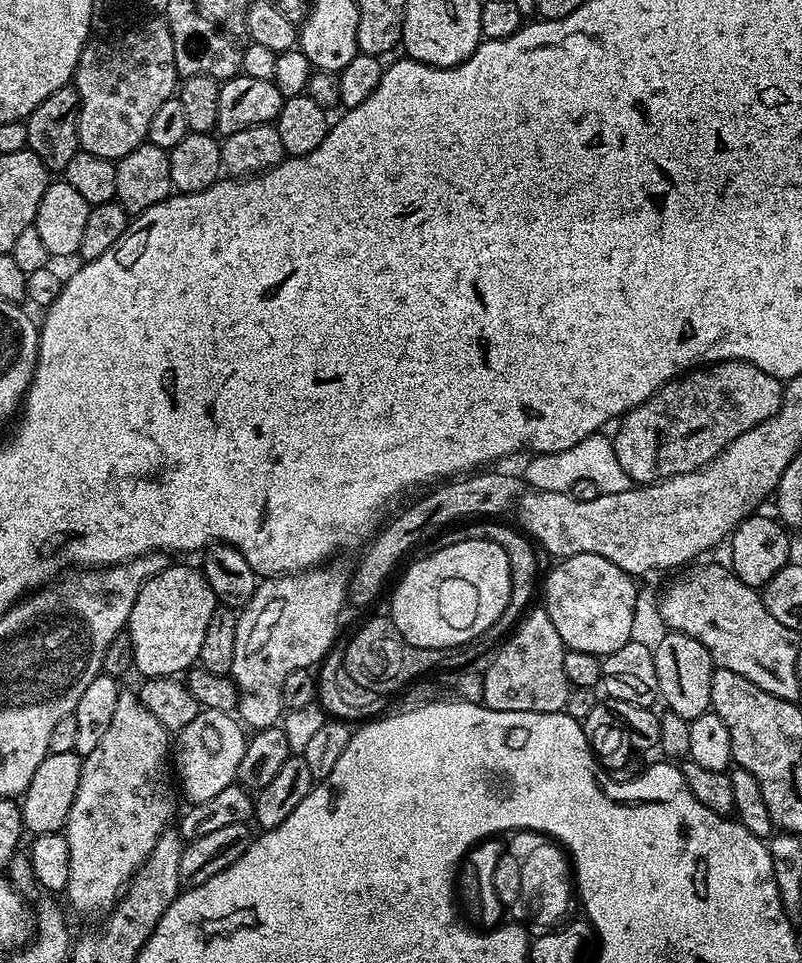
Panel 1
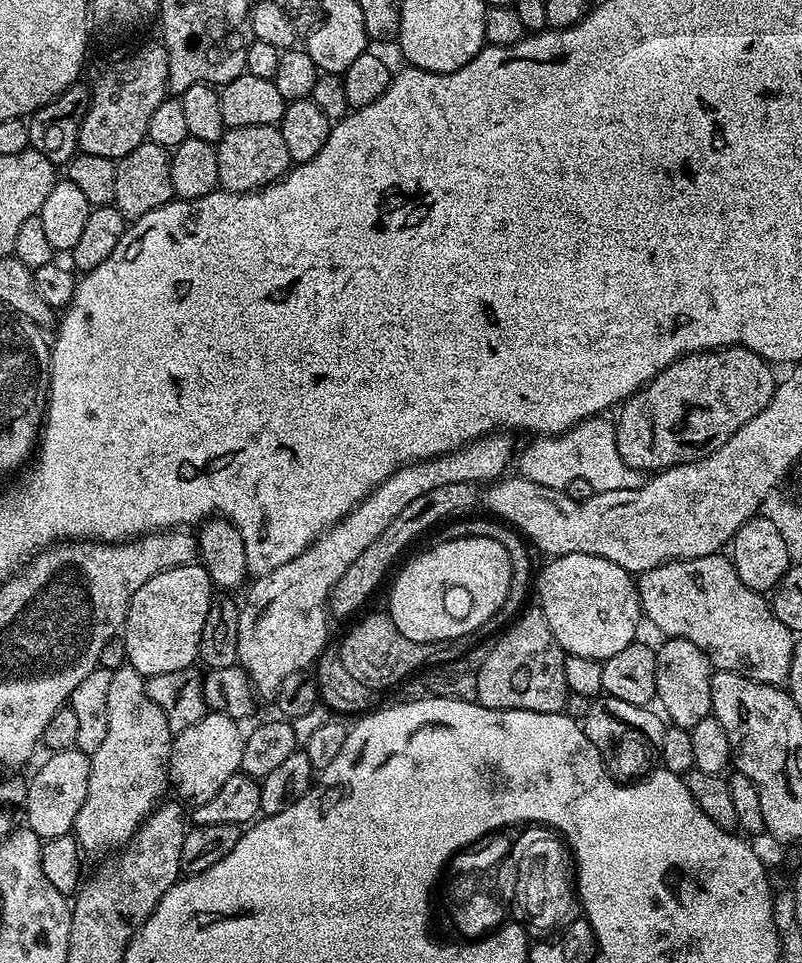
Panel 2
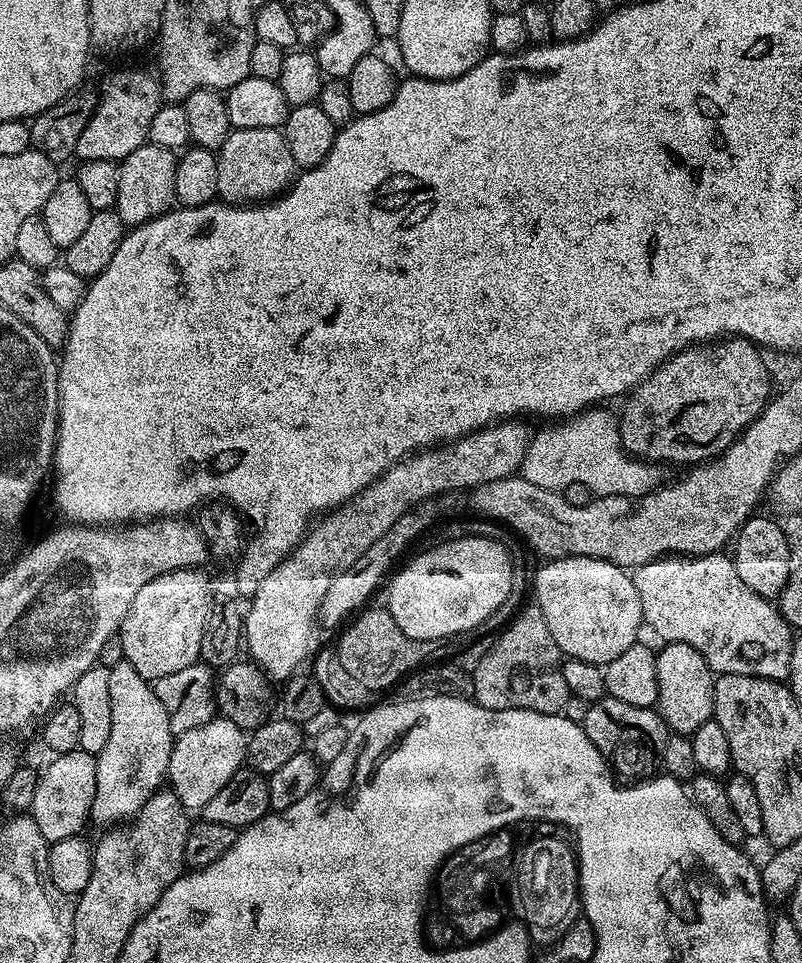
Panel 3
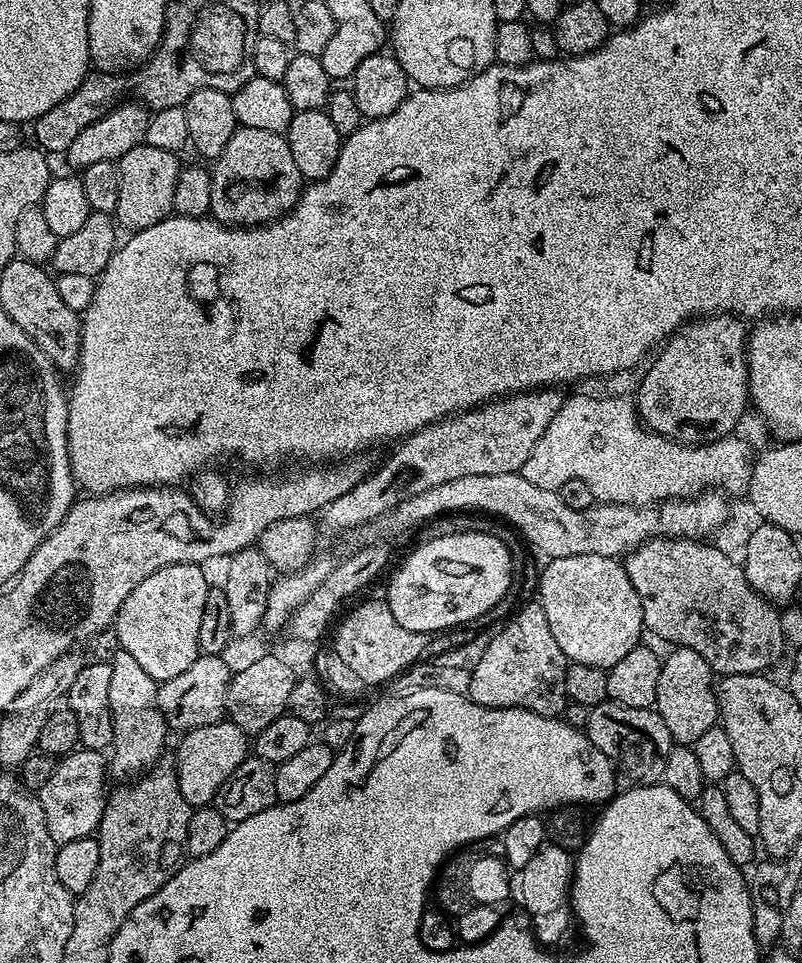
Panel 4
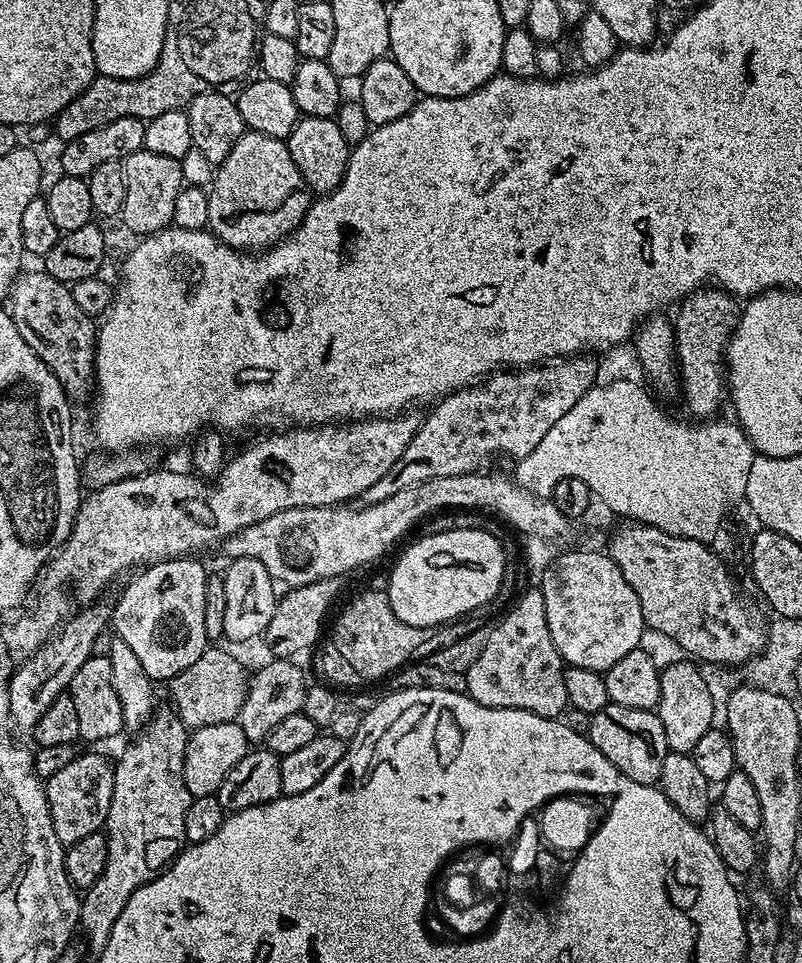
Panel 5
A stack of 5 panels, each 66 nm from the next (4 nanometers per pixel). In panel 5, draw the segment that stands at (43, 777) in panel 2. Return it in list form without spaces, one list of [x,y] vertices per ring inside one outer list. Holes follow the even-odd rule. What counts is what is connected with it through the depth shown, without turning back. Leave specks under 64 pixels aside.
[[[88,752],[85,756],[78,754],[68,766],[46,780],[46,791],[58,842],[65,846],[78,842],[78,838],[86,838],[86,834],[103,829],[110,810],[110,798],[114,794],[113,761],[96,752]]]

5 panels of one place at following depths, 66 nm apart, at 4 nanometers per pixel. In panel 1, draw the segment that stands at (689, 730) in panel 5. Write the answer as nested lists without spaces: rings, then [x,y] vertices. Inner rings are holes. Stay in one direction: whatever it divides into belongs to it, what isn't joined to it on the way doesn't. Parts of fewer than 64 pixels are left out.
[[[668,630],[656,651],[653,651],[652,657],[658,674],[658,696],[661,701],[665,700],[668,703],[667,711],[691,722],[711,709],[710,682],[714,665],[711,652],[706,650],[706,646],[702,646],[700,640]]]

